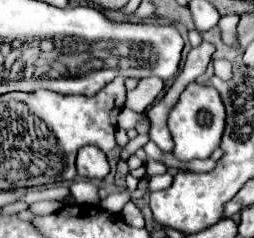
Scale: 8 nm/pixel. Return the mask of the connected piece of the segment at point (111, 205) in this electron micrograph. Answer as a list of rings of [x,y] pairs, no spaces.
[[[136,190],[134,192],[124,191],[108,195],[105,199],[101,200],[99,207],[103,210],[109,212],[114,212],[119,214],[124,207],[124,205],[133,200],[133,198],[142,198],[144,197],[149,190]]]

